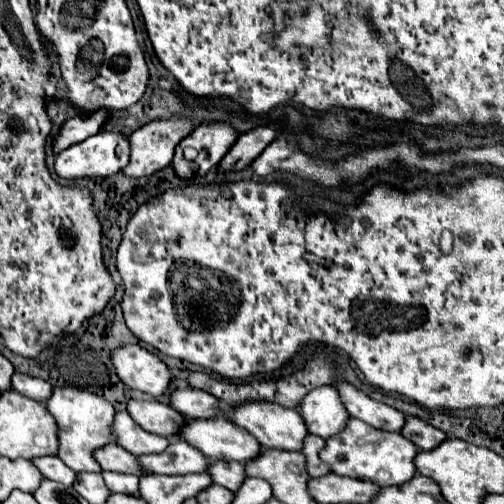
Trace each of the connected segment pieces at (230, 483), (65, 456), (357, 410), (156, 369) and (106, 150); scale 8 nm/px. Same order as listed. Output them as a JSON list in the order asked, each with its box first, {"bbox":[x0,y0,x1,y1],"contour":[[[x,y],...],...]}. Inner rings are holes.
[{"bbox":[208,460,246,492],"contour":[[[216,460],[216,462],[210,462],[208,472],[212,474],[214,484],[220,484],[232,492],[236,492],[236,488],[240,488],[240,484],[246,480],[244,464],[240,464],[240,462]]]},{"bbox":[46,386,116,474],"contour":[[[64,386],[64,388],[54,388],[50,400],[46,402],[46,408],[58,422],[58,440],[60,440],[58,458],[74,472],[102,474],[102,468],[100,464],[96,464],[92,452],[96,452],[96,448],[104,448],[106,444],[116,442],[116,436],[112,434],[112,420],[116,414],[114,406],[102,396]]]},{"bbox":[336,382,406,432],"contour":[[[340,382],[336,388],[340,390],[340,398],[352,418],[358,418],[374,428],[388,432],[400,432],[400,428],[404,428],[406,416],[400,410],[372,400],[348,382]]]},{"bbox":[112,346,170,398],"contour":[[[140,346],[118,348],[112,354],[112,362],[120,380],[128,388],[140,390],[152,398],[162,396],[170,384],[168,366],[146,348]]]},{"bbox":[56,130,130,180],"contour":[[[100,130],[98,134],[94,134],[92,138],[82,140],[80,144],[74,144],[70,148],[66,148],[64,152],[60,152],[56,156],[56,174],[64,180],[72,180],[72,178],[84,178],[84,176],[112,176],[118,174],[122,168],[126,168],[130,162],[130,144],[128,144],[128,136],[124,136],[122,132],[106,132]]]}]

